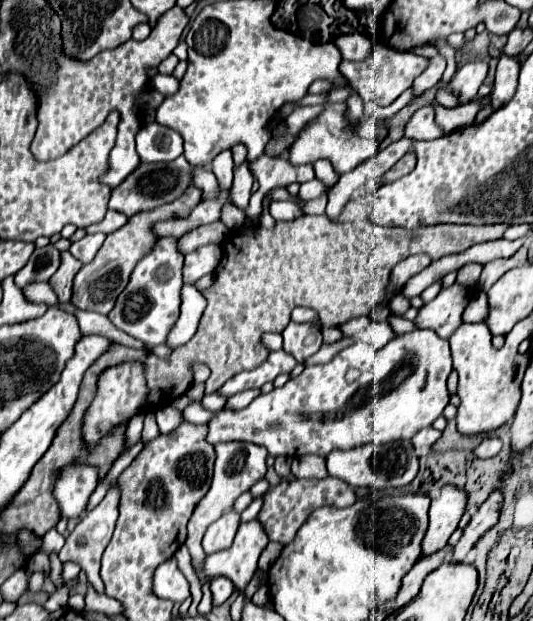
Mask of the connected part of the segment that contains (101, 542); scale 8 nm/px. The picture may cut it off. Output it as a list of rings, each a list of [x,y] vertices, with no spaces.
[[[116,485],[110,487],[110,491],[106,493],[106,497],[100,501],[98,507],[94,507],[92,511],[88,511],[82,521],[76,525],[76,529],[68,535],[64,547],[60,549],[60,559],[62,561],[76,561],[88,575],[88,581],[92,583],[92,587],[98,591],[98,593],[104,593],[104,583],[102,583],[102,577],[100,577],[100,557],[108,545],[108,541],[112,539],[112,531],[114,531],[114,525],[116,525],[116,519],[118,519],[118,489]]]

